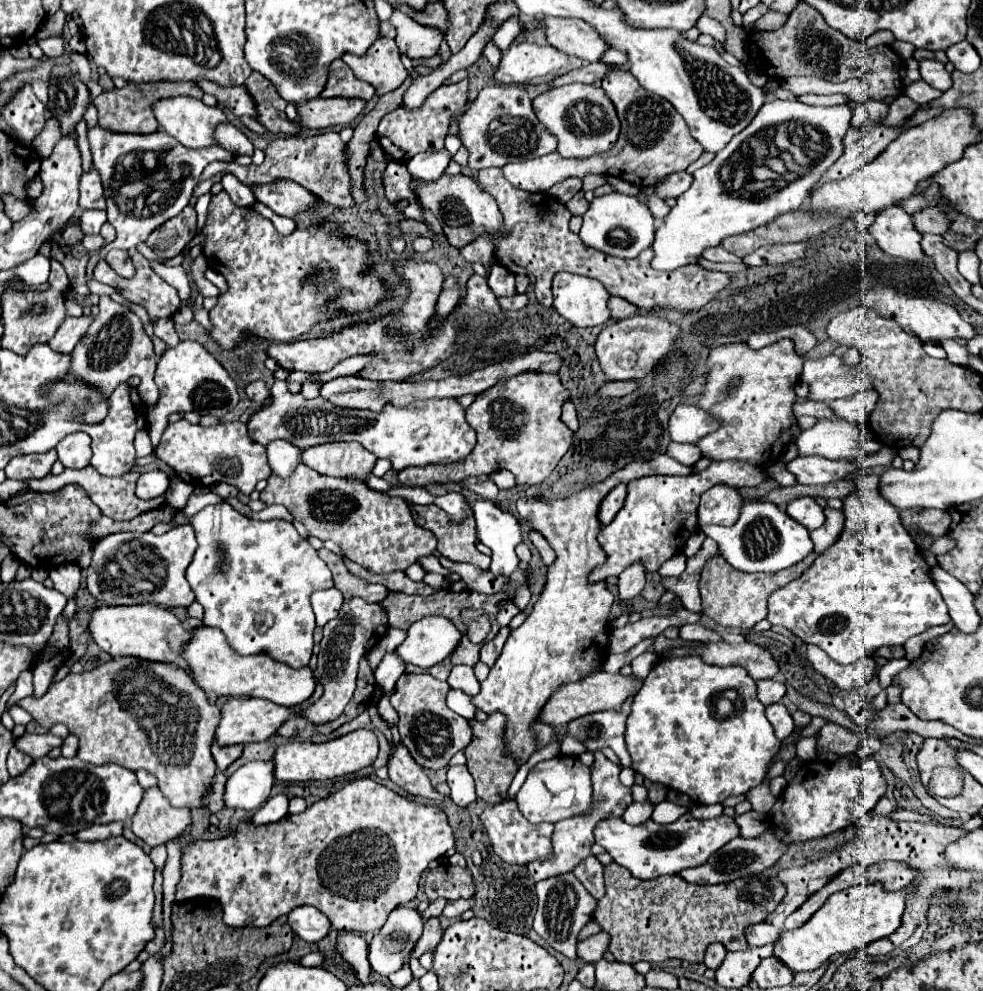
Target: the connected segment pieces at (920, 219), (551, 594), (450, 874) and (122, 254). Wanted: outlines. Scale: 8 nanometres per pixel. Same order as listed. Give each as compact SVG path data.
M922 209L914 213L914 225L920 233L938 233L944 235L948 231L948 225L952 225L952 219L948 217L948 211L940 209Z
M658 455L650 461L632 461L624 469L604 479L604 483L592 483L580 491L570 493L564 499L546 499L546 497L522 497L516 503L518 515L528 519L528 523L544 535L550 547L556 553L552 565L546 571L546 585L532 607L532 613L526 621L510 633L506 639L500 657L490 667L490 675L480 683L480 693L470 697L472 703L486 711L500 711L508 715L508 731L504 739L508 741L508 751L526 763L534 753L536 741L532 739L530 723L536 721L540 709L562 683L578 681L596 669L606 655L606 627L610 623L608 613L614 603L614 595L608 591L606 581L590 583L588 575L604 563L604 549L600 547L596 535L602 529L598 519L600 503L604 495L622 481L632 481L644 475L688 475L692 467L686 467L674 461L668 455Z
M440 863L436 869L428 871L424 891L430 901L436 897L446 897L450 901L456 899L468 899L474 895L474 883L468 869Z
M112 249L112 251L108 251L108 255L106 255L104 259L106 259L106 263L108 263L116 273L120 273L122 277L132 277L132 275L134 275L134 263L132 263L128 251Z

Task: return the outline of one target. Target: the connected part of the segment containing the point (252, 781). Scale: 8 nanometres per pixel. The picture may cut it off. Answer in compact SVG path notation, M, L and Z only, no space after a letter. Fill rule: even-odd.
M252 761L242 765L234 775L228 777L224 789L226 809L258 809L270 795L274 785L274 763L272 761Z

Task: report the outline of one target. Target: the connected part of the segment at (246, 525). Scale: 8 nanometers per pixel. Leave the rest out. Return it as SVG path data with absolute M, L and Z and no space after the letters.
M228 503L208 505L186 523L194 527L198 539L198 549L186 571L186 579L196 595L196 601L204 607L202 621L208 627L220 629L226 635L228 645L240 655L266 653L272 659L296 669L308 665L312 657L312 633L316 627L310 607L310 593L332 587L332 573L316 555L316 549L298 535L290 521L252 521Z

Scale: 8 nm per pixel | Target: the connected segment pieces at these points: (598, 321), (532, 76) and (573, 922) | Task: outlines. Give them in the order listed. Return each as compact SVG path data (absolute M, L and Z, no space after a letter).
M560 271L552 279L552 293L554 293L554 307L556 311L568 319L576 327L594 327L602 325L604 321L610 319L610 309L606 305L608 301L608 291L592 277L584 275L572 275L568 271Z
M522 41L522 43L514 43L510 45L504 53L502 53L502 61L494 73L494 81L504 83L504 85L522 85L522 83L552 83L554 79L558 79L560 75L574 71L582 65L582 61L578 57L570 57L558 49L554 49L552 45L538 45L538 43L530 43L530 41Z
M574 873L538 881L536 895L538 895L538 913L534 917L534 931L558 953L566 955L568 959L578 959L576 955L578 933L592 919L592 913L596 909L596 899L584 889L584 885L574 877Z

